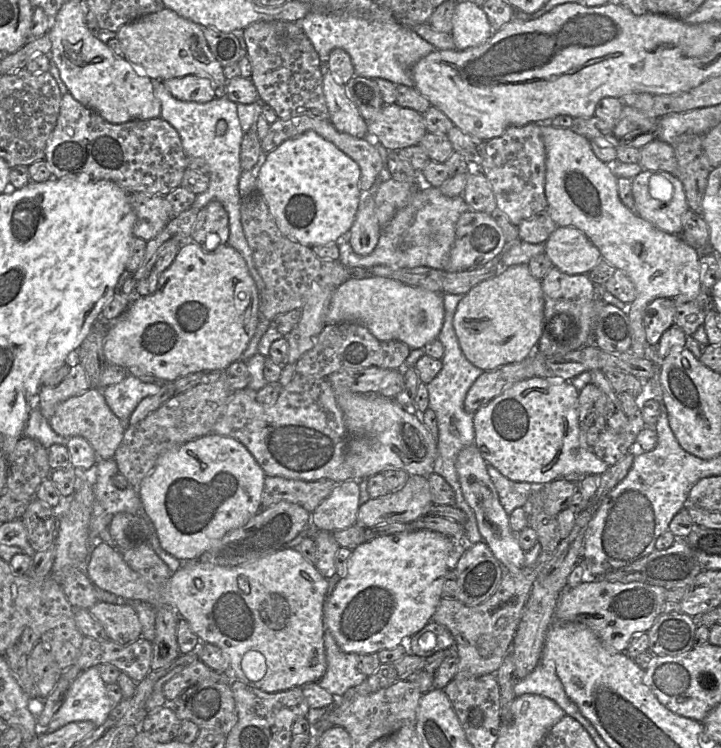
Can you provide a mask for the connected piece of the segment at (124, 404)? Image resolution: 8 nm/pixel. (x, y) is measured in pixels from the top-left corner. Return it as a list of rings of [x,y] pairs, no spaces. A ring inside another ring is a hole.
[[[128,373],[126,378],[118,383],[104,388],[103,394],[111,411],[124,423],[147,396],[157,394],[163,383],[146,383]]]

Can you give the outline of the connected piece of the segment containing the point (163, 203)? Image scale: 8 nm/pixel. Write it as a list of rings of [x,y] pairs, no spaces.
[[[132,193],[131,204],[136,214],[134,237],[146,242],[155,238],[172,218],[171,205],[165,196]]]

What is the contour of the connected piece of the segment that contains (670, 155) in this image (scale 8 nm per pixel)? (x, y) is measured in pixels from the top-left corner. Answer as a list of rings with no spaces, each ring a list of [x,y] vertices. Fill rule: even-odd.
[[[655,139],[639,150],[639,164],[643,169],[668,172],[676,176],[677,160],[672,145]]]

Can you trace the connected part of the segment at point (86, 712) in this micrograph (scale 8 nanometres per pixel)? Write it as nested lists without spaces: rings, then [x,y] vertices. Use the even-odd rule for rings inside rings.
[[[90,667],[71,682],[66,698],[54,714],[46,732],[54,732],[76,721],[90,721],[99,727],[105,723],[114,706],[107,695],[99,667]]]

